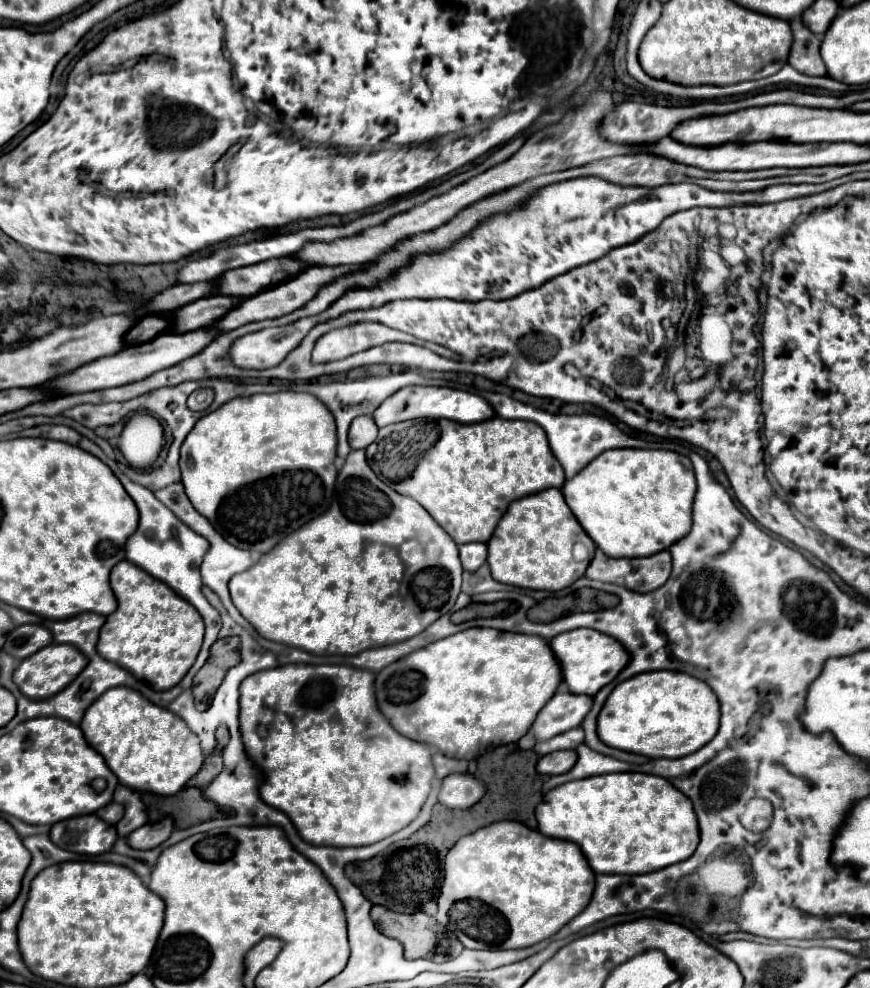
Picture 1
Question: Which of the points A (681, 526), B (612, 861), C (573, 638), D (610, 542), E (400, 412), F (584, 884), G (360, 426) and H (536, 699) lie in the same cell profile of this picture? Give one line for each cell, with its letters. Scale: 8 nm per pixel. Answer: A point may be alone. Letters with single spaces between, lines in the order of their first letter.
A D
B
C
E
F
G
H

